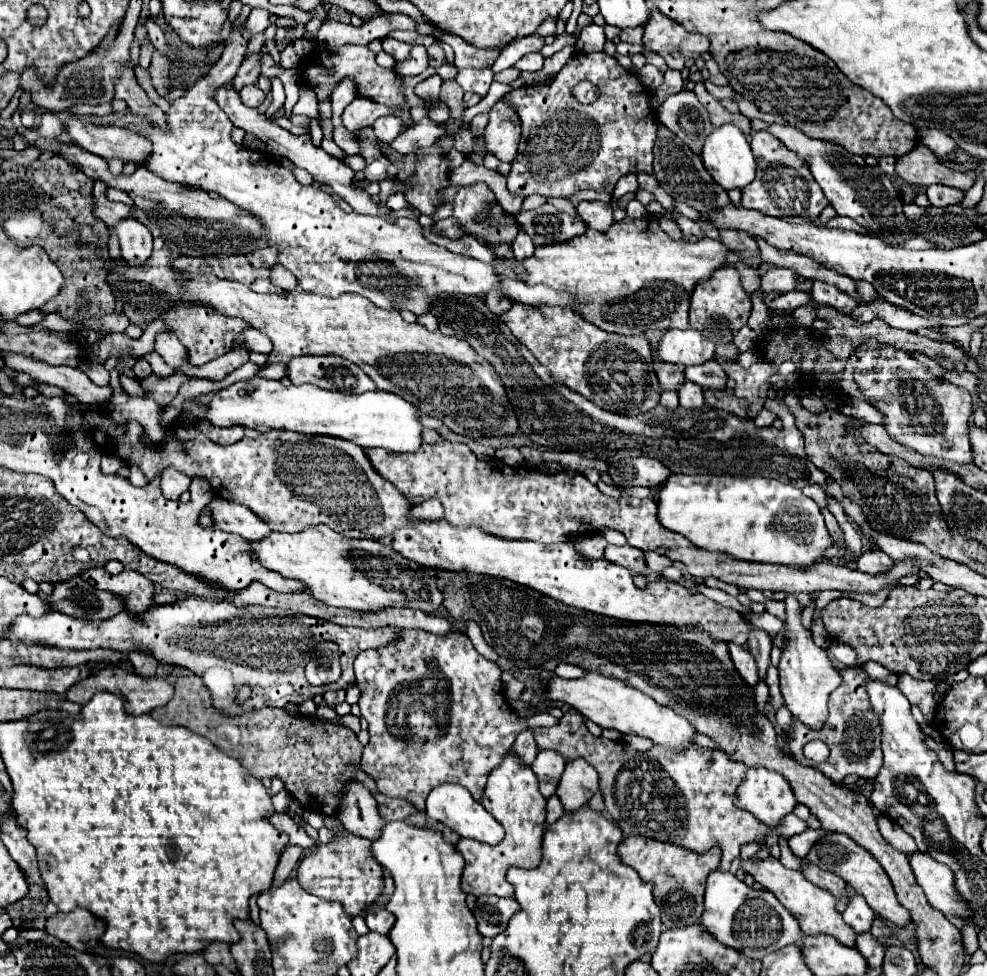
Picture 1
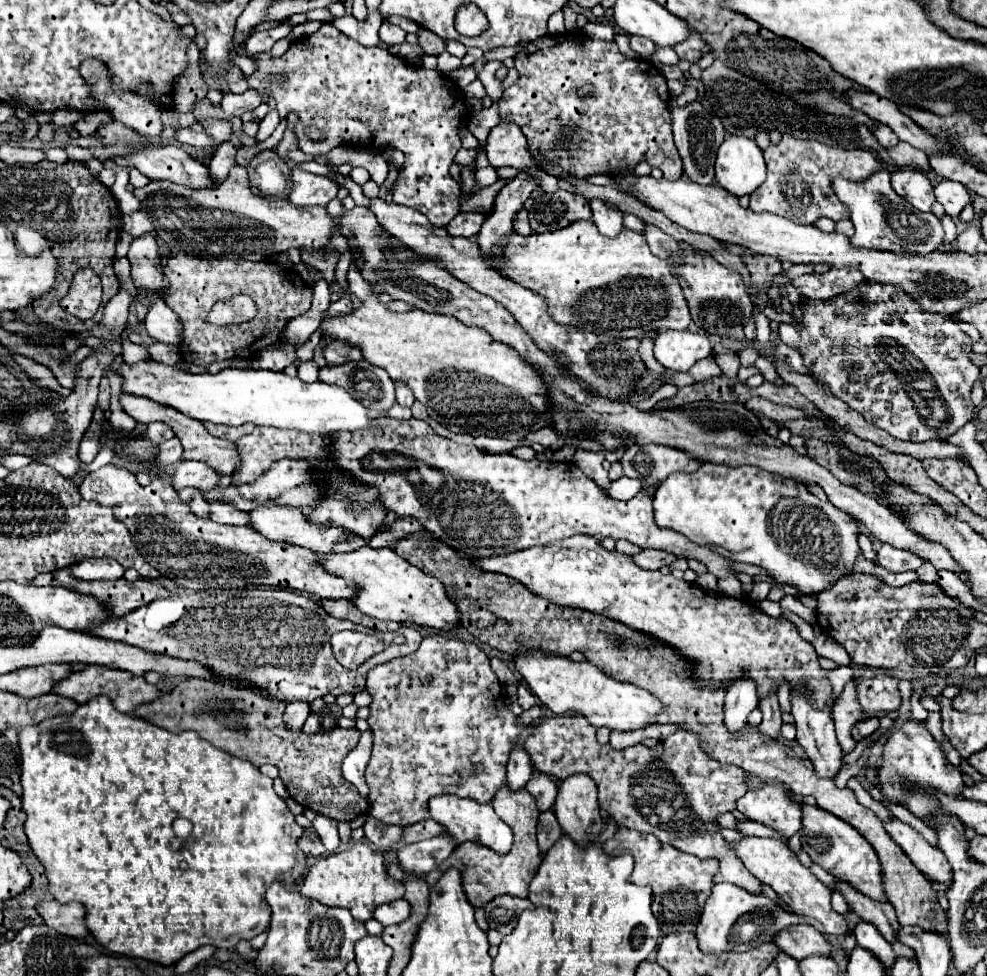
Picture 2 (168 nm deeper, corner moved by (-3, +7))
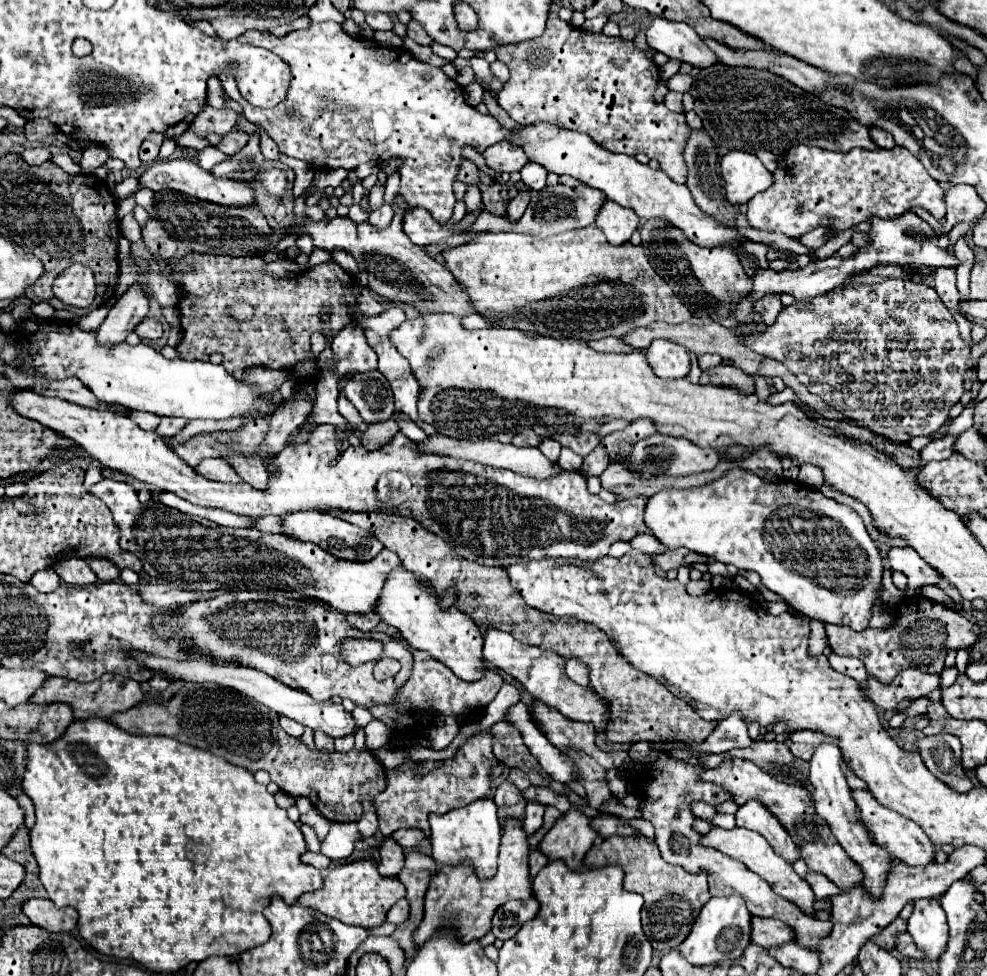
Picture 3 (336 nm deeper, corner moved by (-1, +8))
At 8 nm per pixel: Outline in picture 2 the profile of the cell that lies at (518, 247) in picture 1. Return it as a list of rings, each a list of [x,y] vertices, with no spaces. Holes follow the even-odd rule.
[[[523,207],[519,213],[515,213],[515,225],[513,225],[513,229],[515,229],[515,233],[519,233],[519,235],[531,233],[531,229],[529,229],[529,219],[527,219],[527,209],[525,209],[525,207]]]

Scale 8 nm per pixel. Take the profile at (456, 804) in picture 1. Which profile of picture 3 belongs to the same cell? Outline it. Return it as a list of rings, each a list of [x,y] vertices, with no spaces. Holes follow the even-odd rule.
[[[491,798],[475,800],[463,808],[449,810],[445,814],[429,814],[431,824],[431,850],[437,864],[459,864],[469,862],[477,868],[481,878],[495,876],[497,856],[501,844],[501,822],[497,818],[497,808]]]

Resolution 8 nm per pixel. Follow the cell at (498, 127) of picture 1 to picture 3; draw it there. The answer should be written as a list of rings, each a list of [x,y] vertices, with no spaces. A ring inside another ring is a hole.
[[[501,140],[493,146],[489,146],[483,152],[485,164],[497,172],[519,172],[527,162],[527,154],[521,152],[521,146],[509,142],[509,140]]]

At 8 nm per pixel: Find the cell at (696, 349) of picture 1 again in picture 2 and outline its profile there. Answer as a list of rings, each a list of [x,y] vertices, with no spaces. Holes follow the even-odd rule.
[[[663,331],[655,339],[655,359],[671,371],[689,371],[711,353],[711,341],[701,333]]]

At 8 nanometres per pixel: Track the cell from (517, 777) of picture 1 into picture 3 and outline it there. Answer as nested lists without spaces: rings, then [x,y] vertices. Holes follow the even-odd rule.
[[[505,818],[499,852],[499,870],[493,878],[479,878],[475,868],[469,864],[443,866],[431,876],[429,890],[425,894],[425,918],[415,932],[415,944],[423,944],[445,920],[457,924],[463,940],[483,938],[491,930],[493,912],[507,900],[529,900],[531,898],[531,876],[529,876],[529,834],[523,828],[521,818]]]

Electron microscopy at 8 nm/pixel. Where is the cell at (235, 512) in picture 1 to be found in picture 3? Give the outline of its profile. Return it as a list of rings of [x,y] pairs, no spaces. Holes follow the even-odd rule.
[[[317,510],[285,514],[285,516],[281,516],[281,528],[283,528],[283,534],[287,534],[299,542],[313,542],[313,544],[321,546],[325,552],[333,554],[335,558],[343,558],[343,560],[371,560],[383,548],[383,544],[375,536],[369,536],[369,532],[365,532],[337,516],[331,516],[327,512],[317,512]]]

